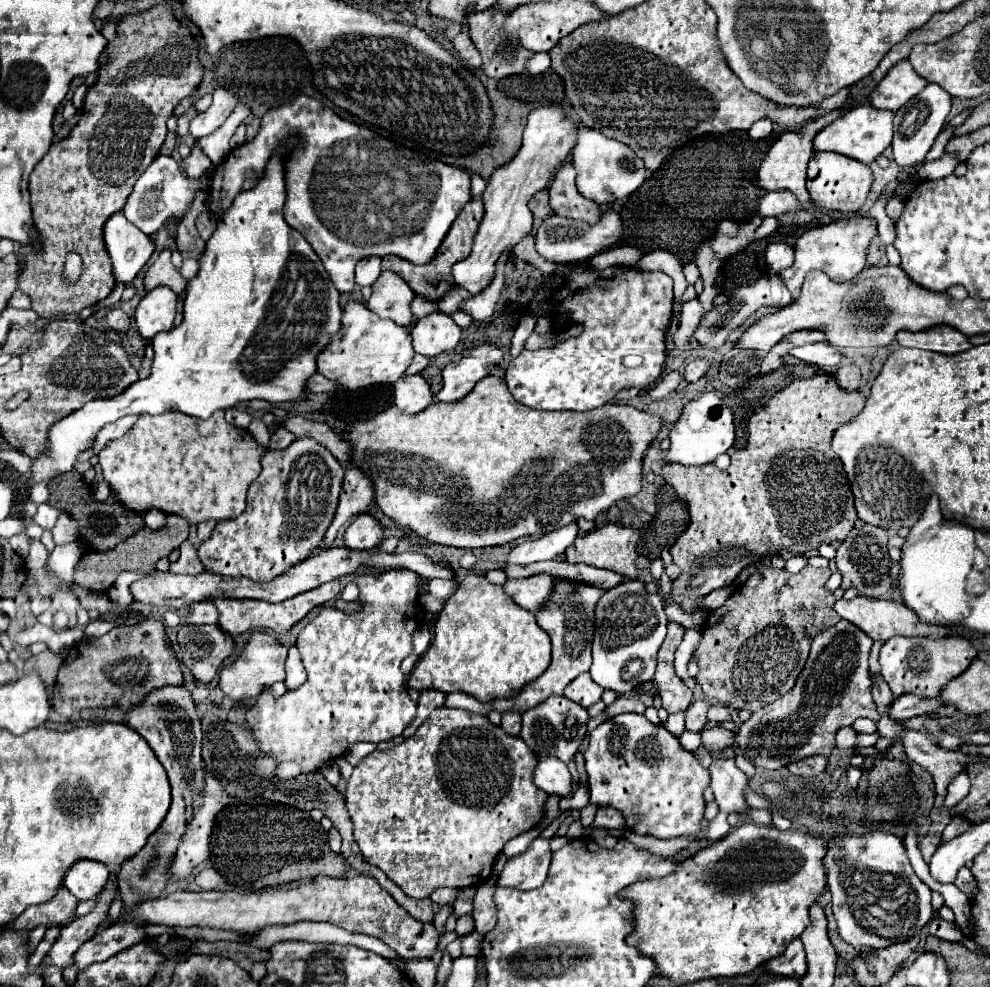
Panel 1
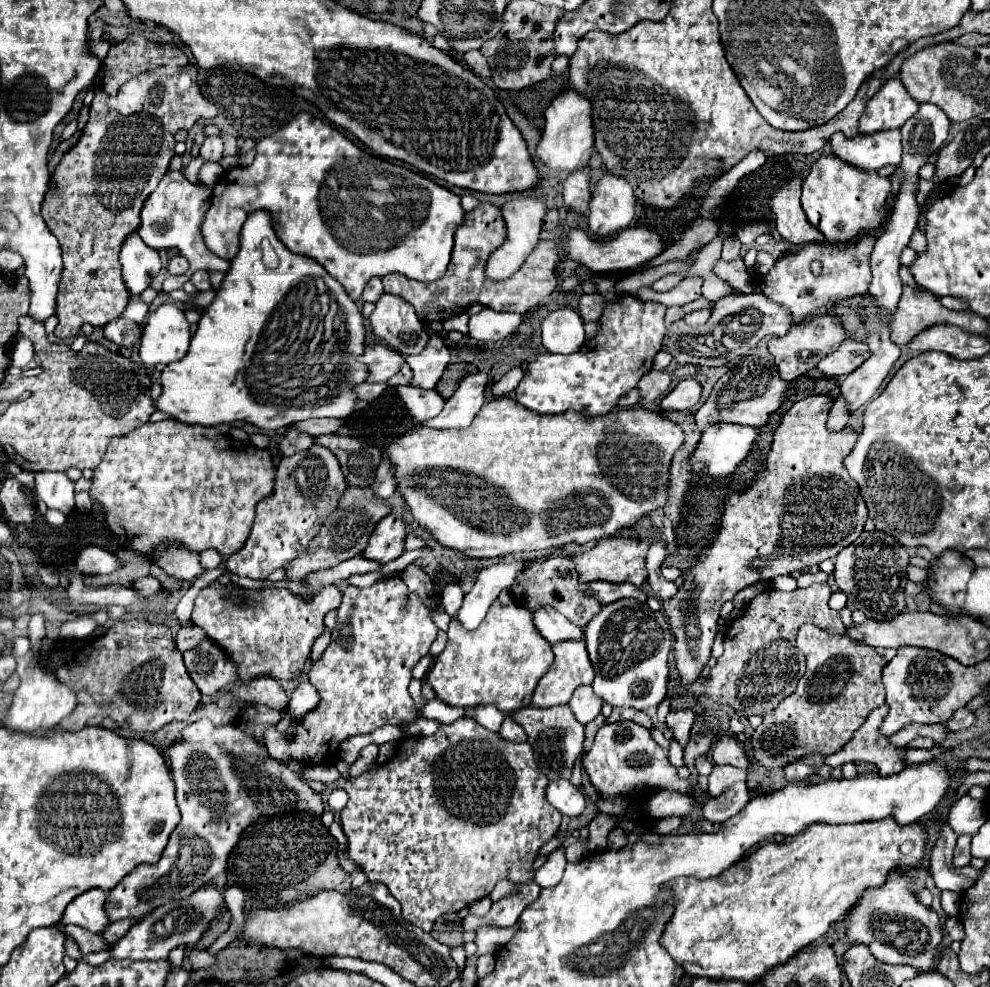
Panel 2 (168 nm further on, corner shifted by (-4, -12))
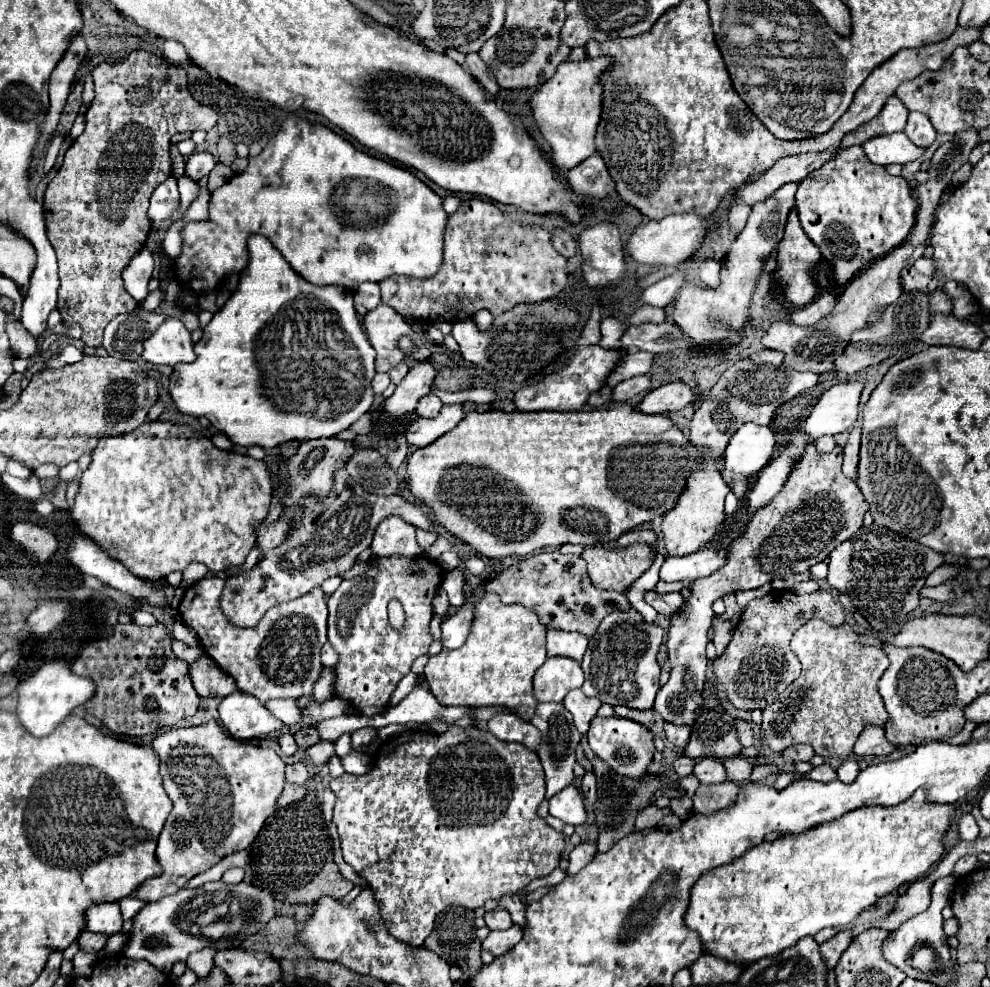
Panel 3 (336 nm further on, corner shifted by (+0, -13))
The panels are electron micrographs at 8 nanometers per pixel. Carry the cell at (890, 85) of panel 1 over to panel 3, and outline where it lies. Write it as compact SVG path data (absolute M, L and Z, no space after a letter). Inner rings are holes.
M890 96L884 104L884 108L880 110L878 116L874 116L872 120L868 120L866 124L862 124L860 128L848 132L842 138L842 148L854 146L854 144L862 144L864 140L870 140L874 136L880 134L892 134L898 130L904 130L906 120L908 120L908 108L900 102L898 96Z

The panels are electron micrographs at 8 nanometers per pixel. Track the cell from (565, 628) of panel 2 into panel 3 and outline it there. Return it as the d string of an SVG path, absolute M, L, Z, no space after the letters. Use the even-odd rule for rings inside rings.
M548 628L546 648L548 656L568 656L574 660L582 660L588 646L588 638L580 632L562 632L558 628Z

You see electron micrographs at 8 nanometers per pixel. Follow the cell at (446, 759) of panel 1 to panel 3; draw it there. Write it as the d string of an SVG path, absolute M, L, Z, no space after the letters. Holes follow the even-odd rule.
M452 726L444 734L436 732L422 732L422 730L410 730L400 736L392 736L384 740L374 756L374 766L364 776L354 774L342 774L340 778L334 778L330 782L330 790L334 786L336 794L336 806L334 806L334 822L338 826L338 834L342 840L342 854L344 860L366 880L370 888L376 892L376 900L380 902L380 910L384 916L384 922L388 930L392 930L392 936L396 936L402 942L408 942L412 946L422 946L426 936L434 928L434 918L448 906L462 906L468 910L484 906L490 898L500 898L504 894L522 892L532 880L550 874L560 860L560 854L564 852L564 836L558 834L554 828L550 828L538 814L538 806L546 798L546 784L544 784L544 772L540 768L540 758L534 750L526 748L524 744L516 742L502 742L496 736L492 736L488 730L480 730L476 726L458 728Z

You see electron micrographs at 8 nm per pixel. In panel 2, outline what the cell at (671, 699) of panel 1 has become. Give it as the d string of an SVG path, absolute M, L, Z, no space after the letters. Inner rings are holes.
M684 709L684 711L670 711L670 713L666 715L666 725L672 729L674 739L676 739L682 747L688 743L692 723L694 723L694 713L692 713L690 709Z

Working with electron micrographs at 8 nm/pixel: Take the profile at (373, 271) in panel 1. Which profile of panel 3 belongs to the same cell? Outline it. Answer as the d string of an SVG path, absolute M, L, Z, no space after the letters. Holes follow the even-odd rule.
M364 282L354 292L354 304L362 304L366 310L372 310L380 304L380 286L376 282Z

